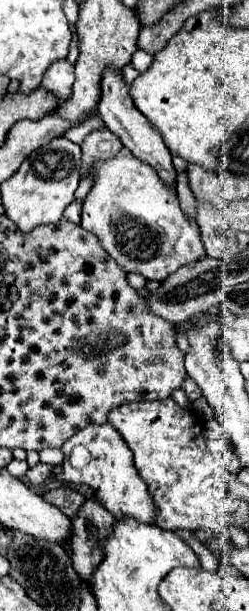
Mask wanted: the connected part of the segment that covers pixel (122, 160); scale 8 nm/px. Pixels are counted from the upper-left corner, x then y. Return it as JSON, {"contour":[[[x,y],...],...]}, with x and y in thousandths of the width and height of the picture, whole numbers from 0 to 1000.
{"contour":[[[486,244],[470,257],[406,264],[365,280],[382,303],[333,329],[325,372],[390,385],[414,408],[518,447],[558,447],[606,460],[655,460],[679,447],[703,447],[719,437],[831,421],[823,401],[807,391],[799,368],[727,342],[711,322],[711,303],[663,303],[663,296],[582,267],[566,267],[518,244]]]}

